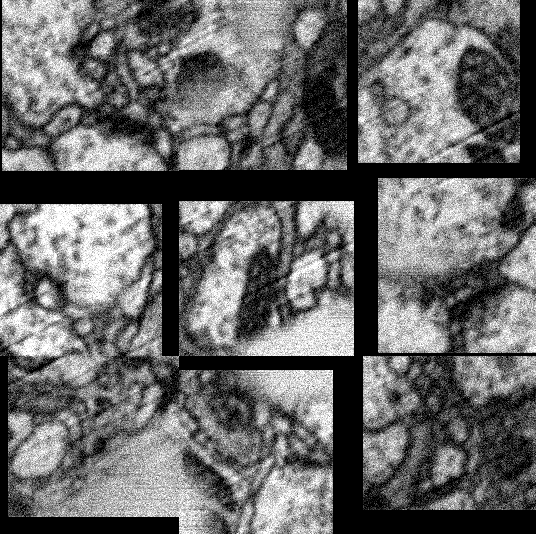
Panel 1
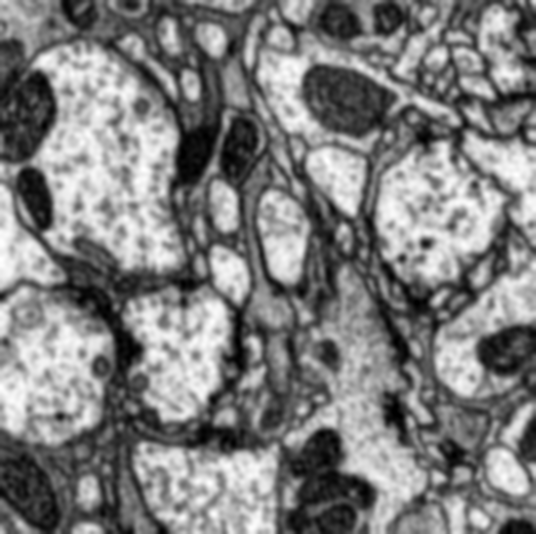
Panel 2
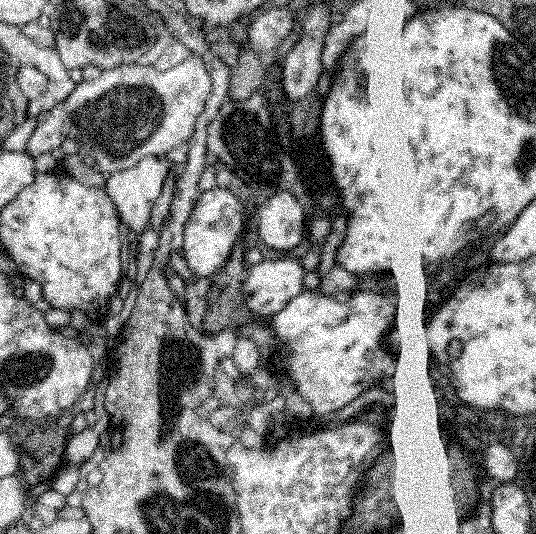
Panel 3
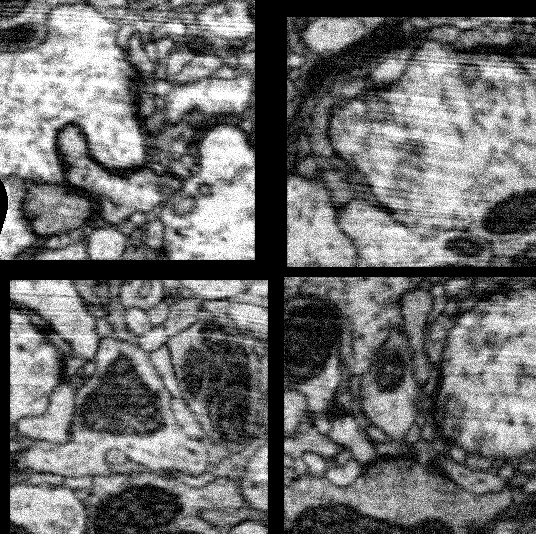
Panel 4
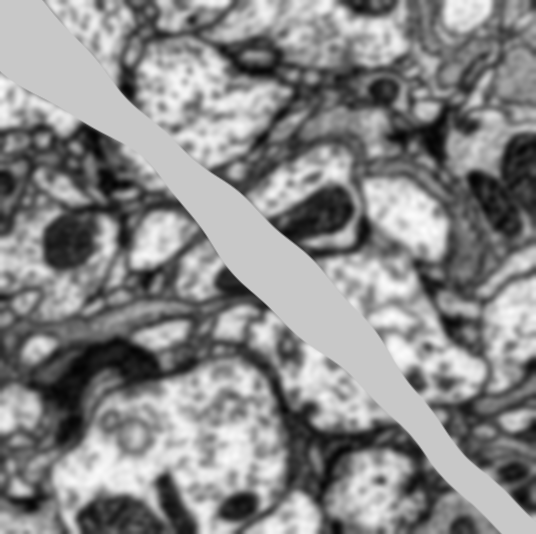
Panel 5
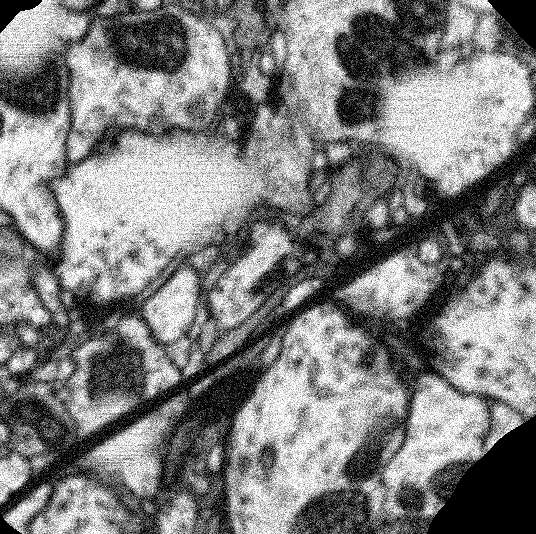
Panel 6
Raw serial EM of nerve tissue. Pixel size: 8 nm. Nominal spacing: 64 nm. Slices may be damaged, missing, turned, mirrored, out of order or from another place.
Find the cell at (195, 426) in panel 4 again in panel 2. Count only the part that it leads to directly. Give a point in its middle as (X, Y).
(280, 36)

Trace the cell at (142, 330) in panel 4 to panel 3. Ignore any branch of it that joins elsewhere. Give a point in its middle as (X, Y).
(31, 84)

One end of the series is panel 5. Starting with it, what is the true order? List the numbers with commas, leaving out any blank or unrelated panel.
5, 1, 6, 2, 3, 4

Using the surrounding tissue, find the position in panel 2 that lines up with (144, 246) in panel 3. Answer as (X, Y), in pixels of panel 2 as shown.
(349, 239)

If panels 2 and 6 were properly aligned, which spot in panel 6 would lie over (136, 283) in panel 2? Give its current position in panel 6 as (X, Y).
(362, 320)

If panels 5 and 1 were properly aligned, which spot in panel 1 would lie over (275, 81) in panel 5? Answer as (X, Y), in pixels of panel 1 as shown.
(80, 297)

